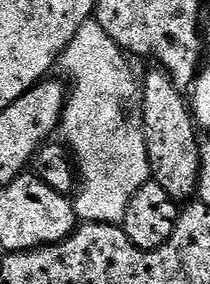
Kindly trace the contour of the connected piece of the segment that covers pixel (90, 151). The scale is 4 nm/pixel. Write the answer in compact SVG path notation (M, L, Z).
M93 18L79 26L77 36L71 38L65 51L61 53L59 68L65 71L67 95L59 132L60 135L65 135L64 143L75 161L75 168L81 179L72 197L73 208L81 222L120 225L127 214L127 202L131 202L135 190L139 190L139 186L143 186L151 178L142 125L137 122L132 124L125 113L129 108L129 99L132 96L134 99L139 92L138 81L133 81L133 72L129 69L129 60L130 57L109 37L107 30L103 30L103 26L99 26Z

